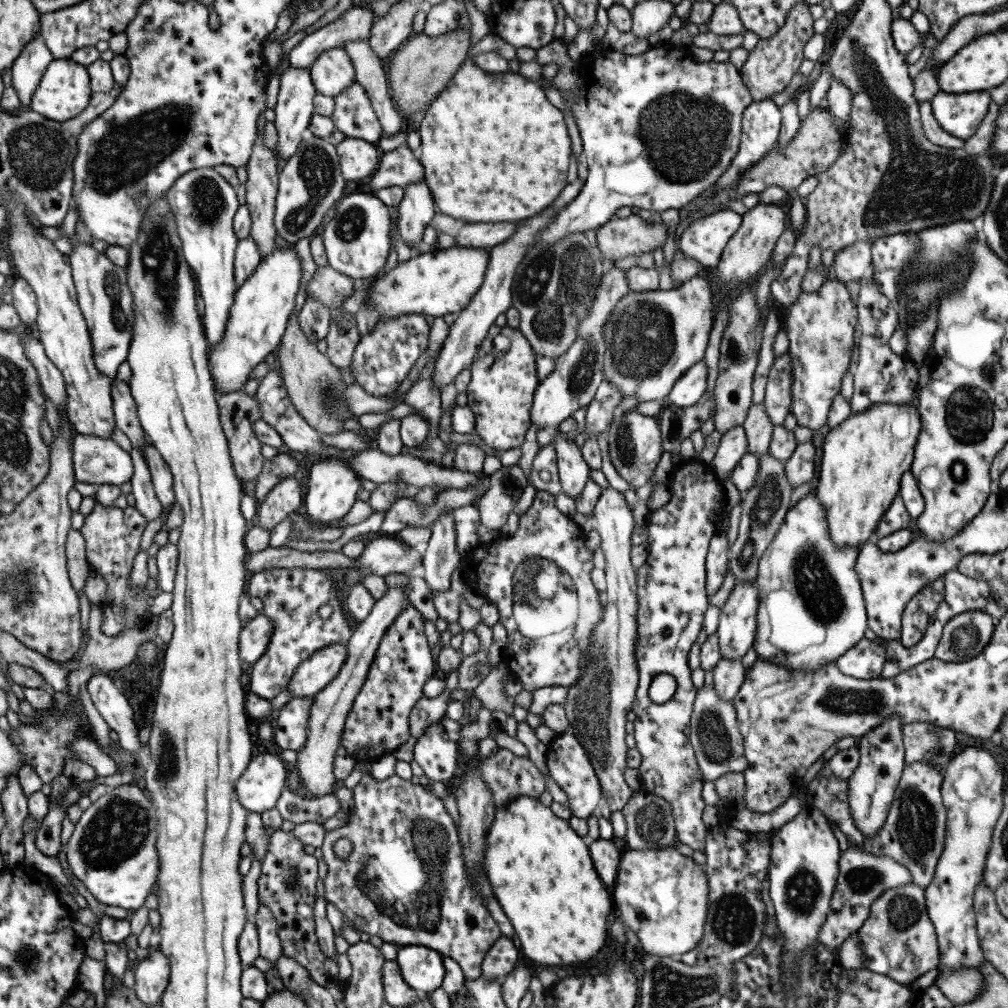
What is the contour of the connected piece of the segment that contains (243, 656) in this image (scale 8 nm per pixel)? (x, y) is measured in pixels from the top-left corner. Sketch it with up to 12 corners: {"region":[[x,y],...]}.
{"region":[[259,611],[238,636],[238,657],[253,664],[273,625]]}

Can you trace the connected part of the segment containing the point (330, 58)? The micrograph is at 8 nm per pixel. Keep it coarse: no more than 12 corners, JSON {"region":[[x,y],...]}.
{"region":[[339,47],[320,52],[309,68],[317,93],[333,98],[355,82]]}

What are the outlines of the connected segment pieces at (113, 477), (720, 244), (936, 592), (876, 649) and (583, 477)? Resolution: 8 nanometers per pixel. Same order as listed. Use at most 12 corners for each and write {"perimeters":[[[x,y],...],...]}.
{"perimeters":[[[75,434],[74,481],[119,486],[129,453],[107,438]],[[728,208],[697,218],[677,251],[708,270],[738,229]],[[936,578],[906,603],[900,618],[904,647],[924,635],[925,623],[942,599]],[[862,638],[834,660],[841,674],[879,679],[884,647]],[[555,432],[561,492],[574,500],[589,478],[575,442]]]}

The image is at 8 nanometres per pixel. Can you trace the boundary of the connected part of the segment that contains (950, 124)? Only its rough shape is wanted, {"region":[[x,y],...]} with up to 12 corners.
{"region":[[988,91],[931,98],[945,132],[967,140],[987,114]]}

